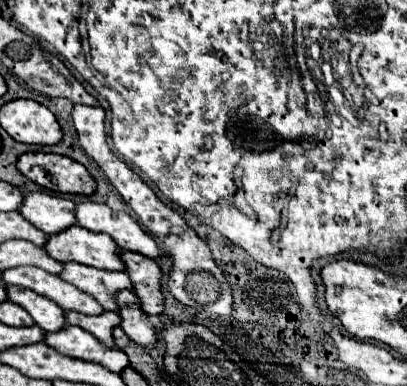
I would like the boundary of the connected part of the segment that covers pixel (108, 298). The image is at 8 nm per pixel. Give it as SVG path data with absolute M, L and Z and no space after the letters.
M65 262L59 278L91 294L105 310L117 310L115 294L123 288L131 288L131 280L125 272L109 272L79 262Z

